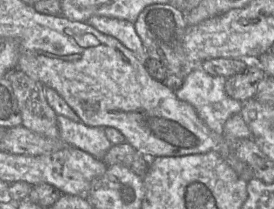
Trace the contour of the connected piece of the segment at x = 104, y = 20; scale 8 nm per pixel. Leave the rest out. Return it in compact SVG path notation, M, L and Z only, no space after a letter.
M92 16L86 23L99 32L118 39L143 64L150 58L138 36L134 23L104 16Z

